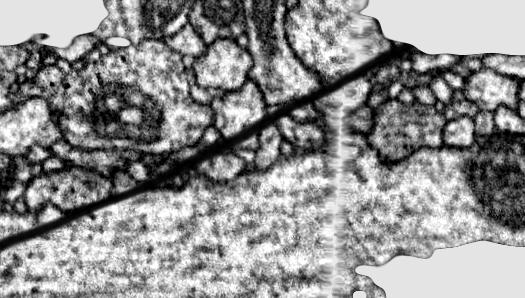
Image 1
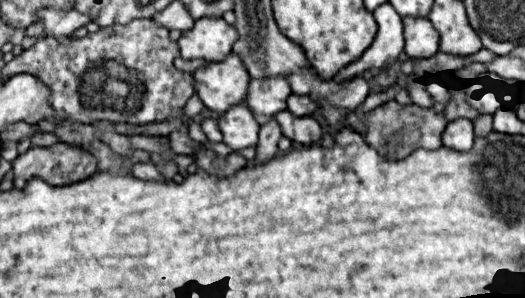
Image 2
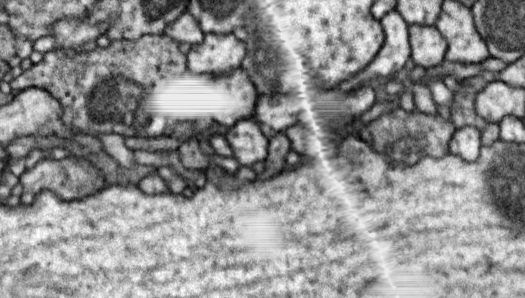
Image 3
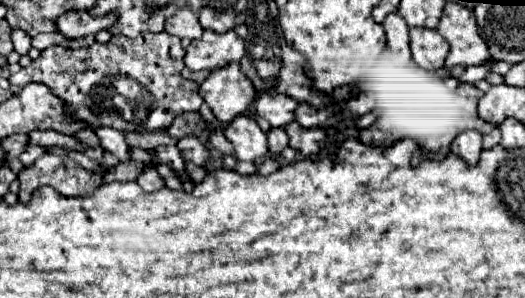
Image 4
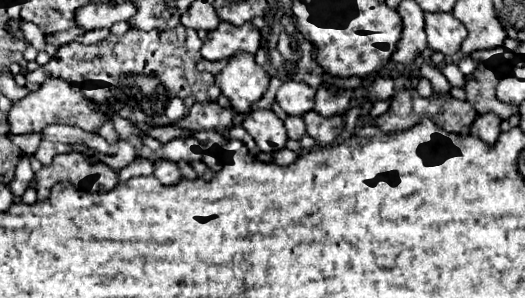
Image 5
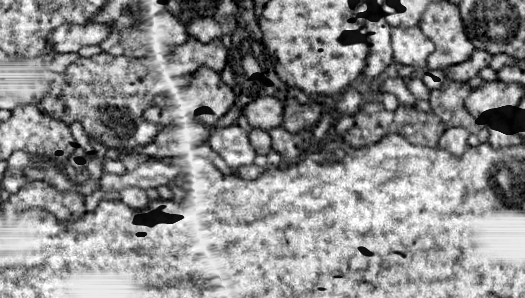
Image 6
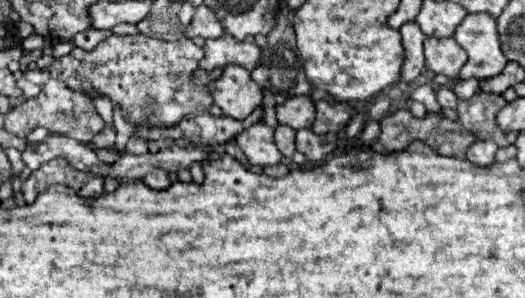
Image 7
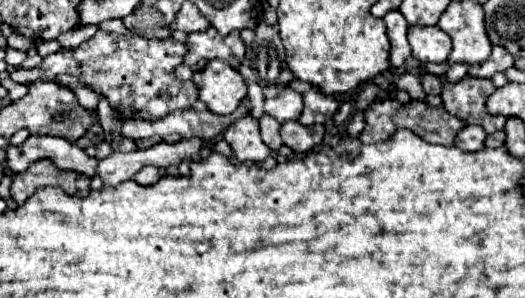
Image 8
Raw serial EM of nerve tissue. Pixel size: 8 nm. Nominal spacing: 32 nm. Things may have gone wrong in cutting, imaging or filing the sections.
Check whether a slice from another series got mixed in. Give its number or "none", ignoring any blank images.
none

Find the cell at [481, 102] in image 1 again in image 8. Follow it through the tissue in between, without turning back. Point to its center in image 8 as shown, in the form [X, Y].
[513, 100]

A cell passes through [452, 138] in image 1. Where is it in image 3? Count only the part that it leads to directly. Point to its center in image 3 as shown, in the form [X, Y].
[466, 142]

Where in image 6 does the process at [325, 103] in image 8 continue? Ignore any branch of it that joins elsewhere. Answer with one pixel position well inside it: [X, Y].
[298, 118]

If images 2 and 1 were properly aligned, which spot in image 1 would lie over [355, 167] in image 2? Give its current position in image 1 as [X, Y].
[357, 166]

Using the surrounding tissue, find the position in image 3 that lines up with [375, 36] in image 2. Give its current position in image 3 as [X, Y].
[382, 44]

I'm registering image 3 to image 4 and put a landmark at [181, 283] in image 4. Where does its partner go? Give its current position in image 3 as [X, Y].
[182, 287]

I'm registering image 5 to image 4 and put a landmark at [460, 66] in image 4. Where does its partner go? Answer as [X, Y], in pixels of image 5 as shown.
[476, 50]

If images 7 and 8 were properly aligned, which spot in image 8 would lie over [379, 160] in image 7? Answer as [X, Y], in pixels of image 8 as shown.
[367, 151]

